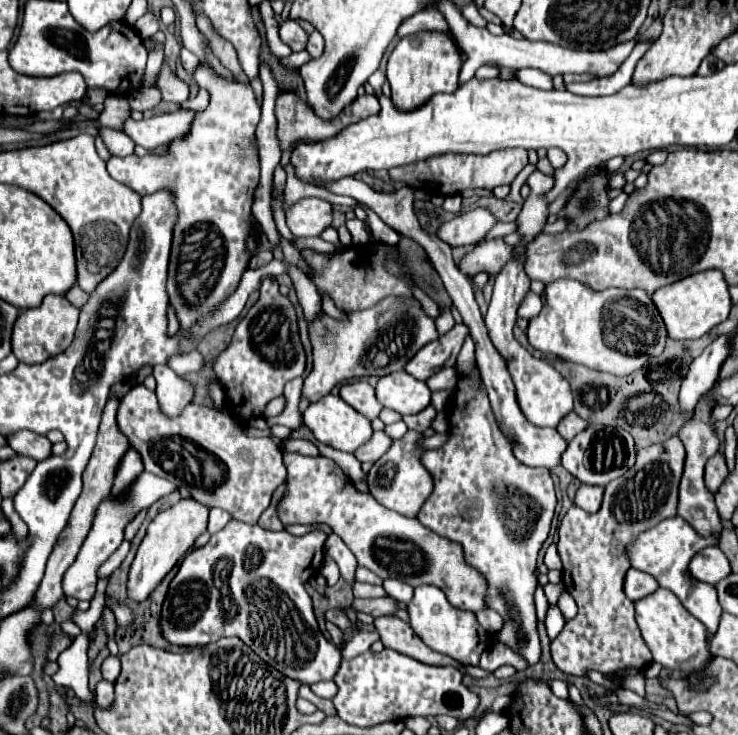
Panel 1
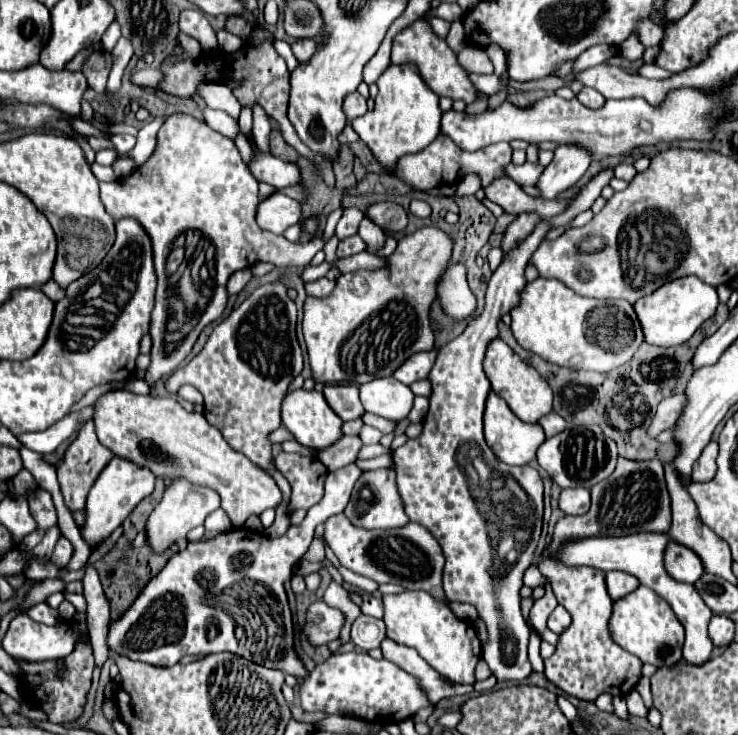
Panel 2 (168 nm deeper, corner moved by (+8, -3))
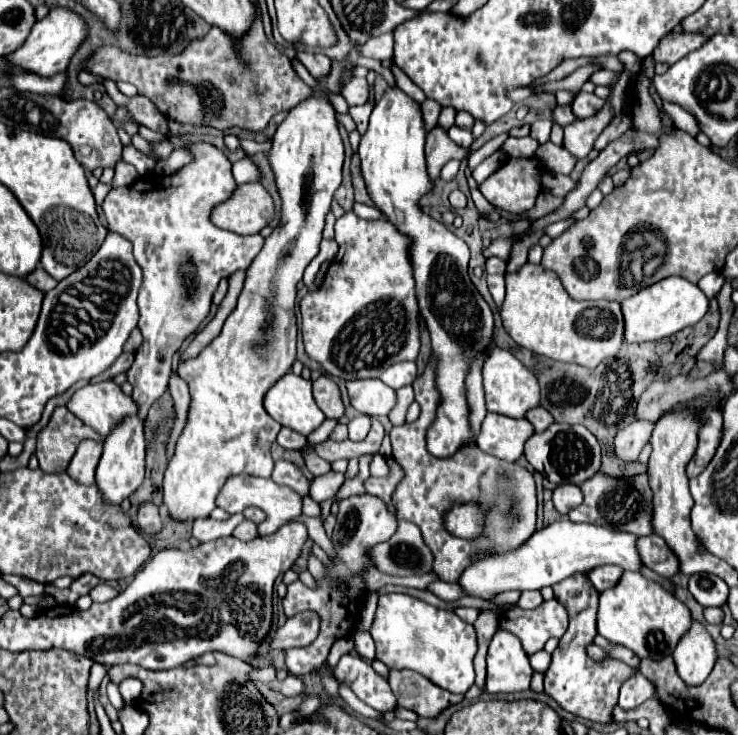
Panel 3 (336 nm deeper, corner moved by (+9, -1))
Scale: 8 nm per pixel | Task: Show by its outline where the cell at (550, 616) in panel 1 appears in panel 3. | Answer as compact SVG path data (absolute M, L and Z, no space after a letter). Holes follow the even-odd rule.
M537 651L533 655L529 655L529 661L531 661L531 667L535 671L541 671L545 673L545 669L549 667L549 661L551 661L551 655L547 651Z

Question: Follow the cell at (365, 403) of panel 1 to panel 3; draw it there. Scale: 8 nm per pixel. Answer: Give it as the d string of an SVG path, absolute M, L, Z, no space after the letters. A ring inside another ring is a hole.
M321 375L317 381L313 381L313 397L319 409L329 419L341 419L345 415L345 405L341 399L339 385L333 379L329 379L327 375Z

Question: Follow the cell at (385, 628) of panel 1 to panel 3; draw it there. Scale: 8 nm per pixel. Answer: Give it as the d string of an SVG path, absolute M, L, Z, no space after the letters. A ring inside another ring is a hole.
M391 669L389 685L397 695L399 707L413 709L419 717L437 717L445 707L463 699L463 695L445 691L411 669Z

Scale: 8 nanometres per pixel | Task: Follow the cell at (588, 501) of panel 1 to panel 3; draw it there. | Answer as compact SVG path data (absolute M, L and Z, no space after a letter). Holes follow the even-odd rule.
M563 483L563 485L557 485L557 489L553 491L553 503L555 503L555 509L561 513L561 515L567 515L571 509L579 507L583 501L583 493L577 485L571 485L571 483Z

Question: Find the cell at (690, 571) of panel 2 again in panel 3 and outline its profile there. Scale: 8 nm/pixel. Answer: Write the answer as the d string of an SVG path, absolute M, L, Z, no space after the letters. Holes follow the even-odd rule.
M647 535L647 537L639 537L637 547L641 549L641 559L645 561L645 565L649 569L653 569L655 573L663 575L663 577L673 577L677 573L681 573L679 567L679 557L669 549L669 545L665 543L663 537L659 535Z

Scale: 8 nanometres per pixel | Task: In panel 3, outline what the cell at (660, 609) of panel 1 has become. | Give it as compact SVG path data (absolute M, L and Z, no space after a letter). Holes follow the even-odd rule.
M625 571L621 581L601 593L597 613L597 633L605 639L631 649L643 659L663 659L673 653L679 639L691 625L691 613L685 603L667 593L659 583L645 579L641 573Z

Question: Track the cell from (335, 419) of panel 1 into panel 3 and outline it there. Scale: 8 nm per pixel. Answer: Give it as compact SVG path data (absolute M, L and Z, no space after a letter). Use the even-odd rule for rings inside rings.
M287 373L281 381L277 381L277 385L273 385L273 389L269 389L265 395L265 409L283 427L305 437L327 419L313 399L311 381L293 373Z

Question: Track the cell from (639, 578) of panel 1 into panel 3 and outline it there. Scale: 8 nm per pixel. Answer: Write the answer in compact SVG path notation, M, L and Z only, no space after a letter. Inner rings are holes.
M605 565L605 567L593 569L593 573L589 573L589 579L591 579L591 583L595 585L597 591L605 591L605 589L611 589L613 585L617 585L621 575L623 575L621 567Z

